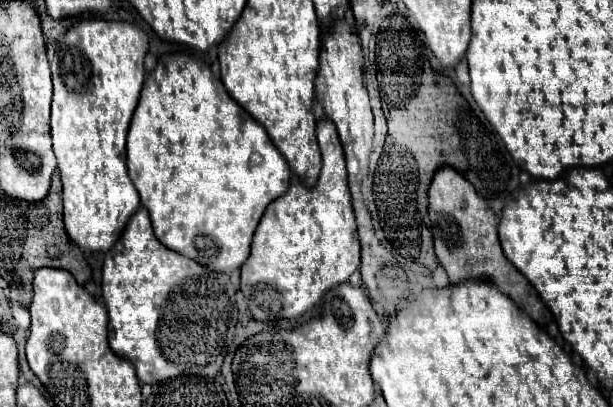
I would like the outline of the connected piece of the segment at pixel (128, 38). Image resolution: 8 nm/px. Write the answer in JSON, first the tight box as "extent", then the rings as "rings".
{"extent":[50,18,148,250],"rings":[[[86,18],[70,26],[56,46],[58,50],[50,60],[54,80],[52,142],[64,186],[64,226],[68,236],[80,248],[108,250],[124,232],[128,218],[140,206],[138,190],[126,170],[126,132],[146,78],[144,56],[148,52],[148,34],[130,22]]]}

